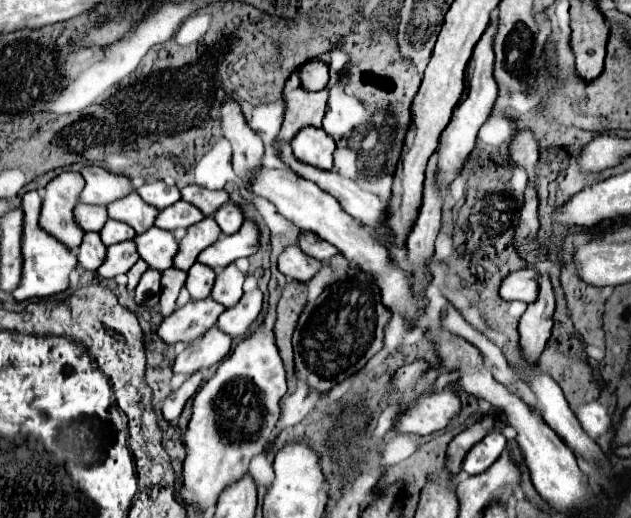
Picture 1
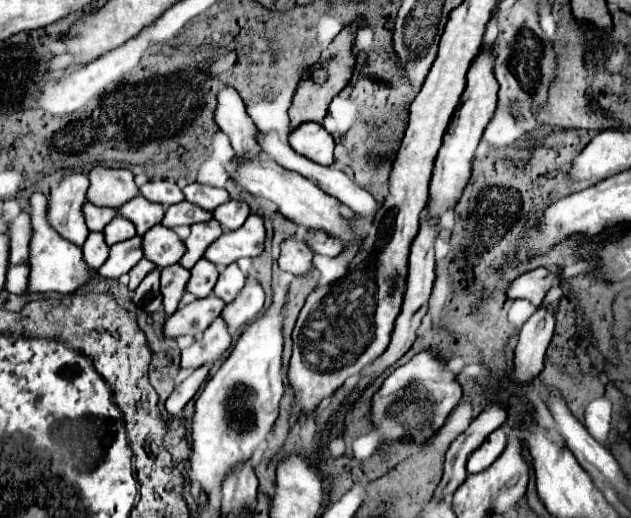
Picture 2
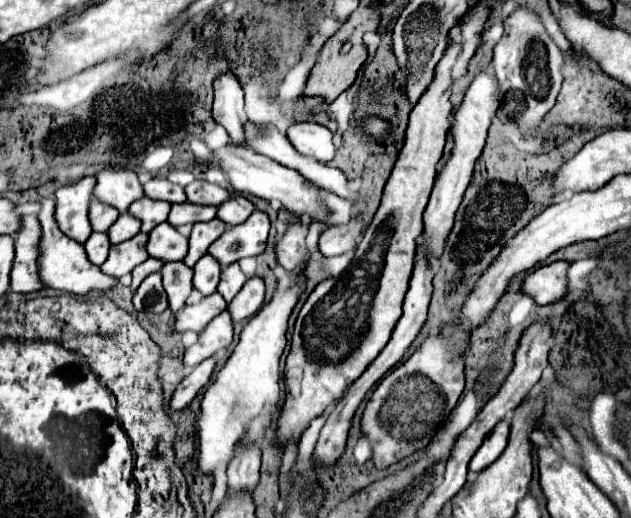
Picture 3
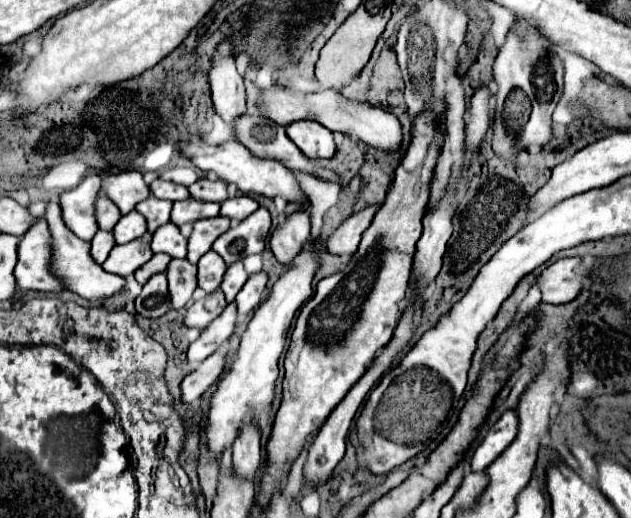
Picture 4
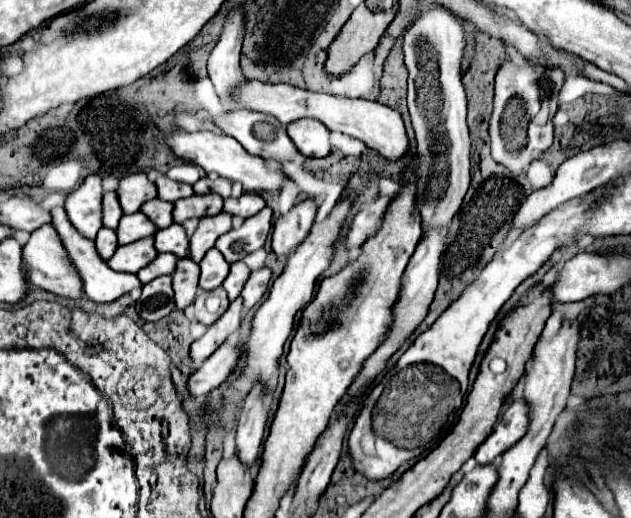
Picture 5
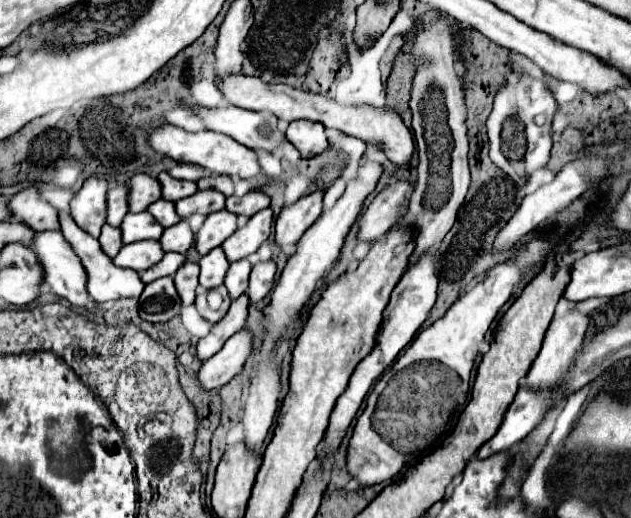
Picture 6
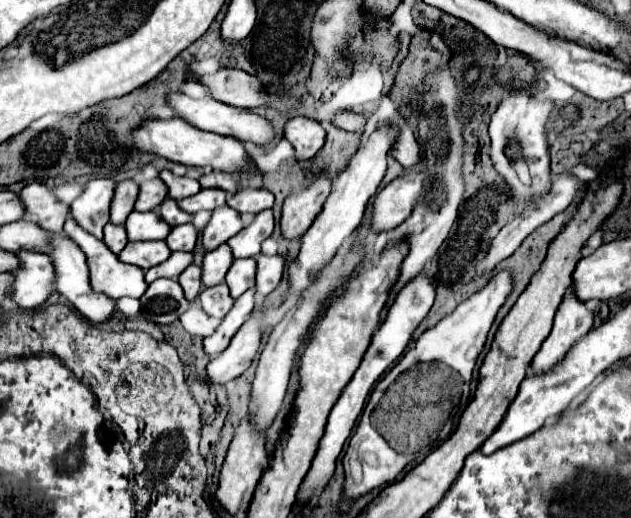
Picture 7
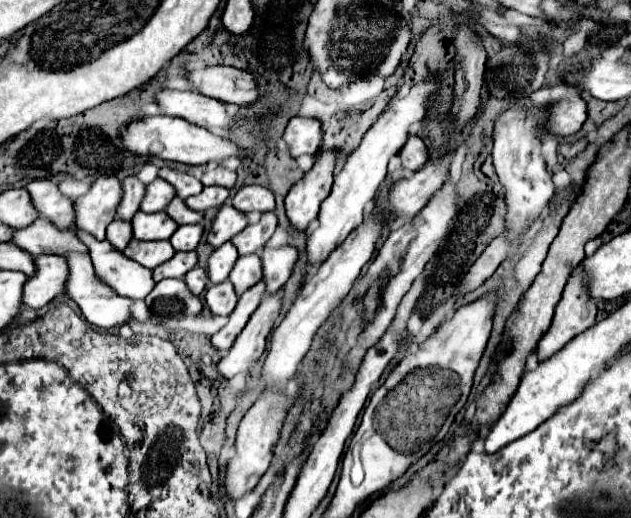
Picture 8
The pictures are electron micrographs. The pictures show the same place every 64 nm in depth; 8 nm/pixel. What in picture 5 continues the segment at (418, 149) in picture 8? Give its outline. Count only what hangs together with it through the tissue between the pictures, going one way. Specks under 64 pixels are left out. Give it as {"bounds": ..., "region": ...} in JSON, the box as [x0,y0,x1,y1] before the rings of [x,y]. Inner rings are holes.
{"bounds":[232,80,408,160],"region":[[[246,80],[240,84],[232,98],[248,110],[272,114],[282,124],[290,124],[300,118],[314,118],[320,120],[328,130],[338,130],[342,134],[354,136],[362,140],[368,148],[378,150],[386,160],[400,160],[408,152],[408,136],[404,130],[404,122],[400,114],[380,102],[368,102],[368,100],[350,100],[350,98],[338,98],[332,94],[320,94],[310,92],[302,88],[294,88],[290,84],[264,84],[258,80]]]}

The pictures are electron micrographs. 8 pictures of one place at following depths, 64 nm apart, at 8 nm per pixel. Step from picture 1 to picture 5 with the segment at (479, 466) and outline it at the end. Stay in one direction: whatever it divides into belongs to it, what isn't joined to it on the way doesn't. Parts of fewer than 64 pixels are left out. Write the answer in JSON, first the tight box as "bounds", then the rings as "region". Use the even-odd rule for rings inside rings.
{"bounds":[474,398,530,464],"region":[[[516,398],[510,408],[498,420],[494,432],[478,446],[474,458],[478,464],[490,464],[508,448],[512,448],[526,432],[530,424],[530,406],[524,398]]]}

